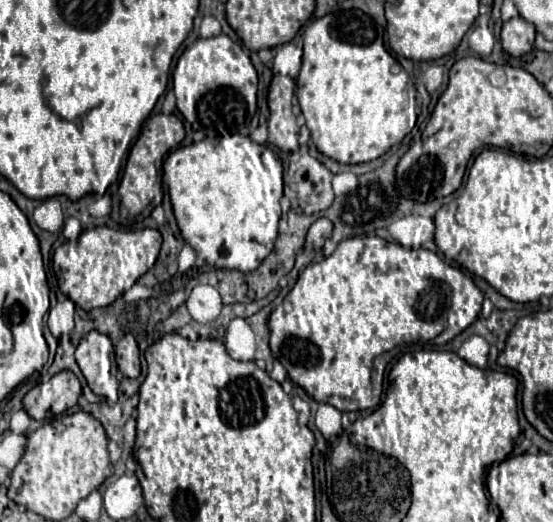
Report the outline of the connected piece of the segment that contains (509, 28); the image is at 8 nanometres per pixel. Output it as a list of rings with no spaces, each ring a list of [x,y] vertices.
[[[521,16],[511,18],[501,28],[501,46],[511,56],[521,56],[533,50],[535,26],[525,22]]]

